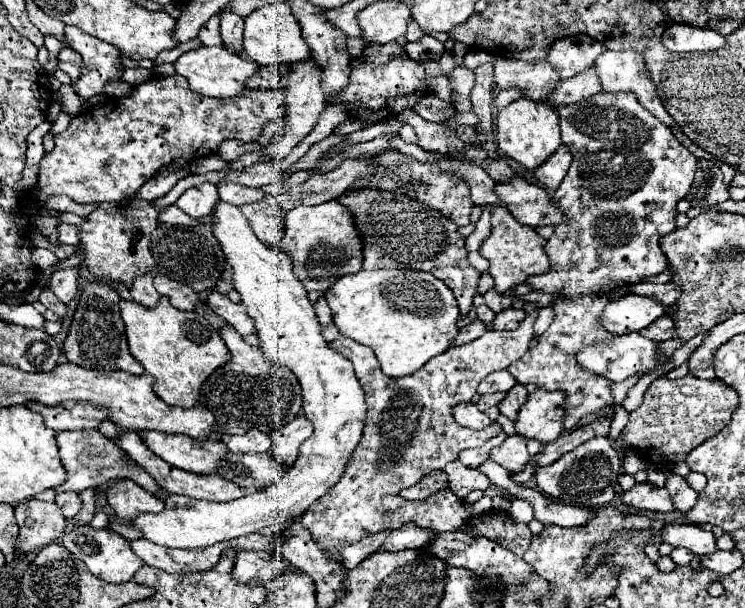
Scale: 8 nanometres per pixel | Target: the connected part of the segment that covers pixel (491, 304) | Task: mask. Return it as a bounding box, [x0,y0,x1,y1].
[484,290,512,314]

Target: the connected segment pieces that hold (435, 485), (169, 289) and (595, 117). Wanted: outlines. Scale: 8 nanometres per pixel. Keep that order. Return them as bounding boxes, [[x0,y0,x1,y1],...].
[[402,472,448,500],[154,274,210,312],[528,92,696,296]]

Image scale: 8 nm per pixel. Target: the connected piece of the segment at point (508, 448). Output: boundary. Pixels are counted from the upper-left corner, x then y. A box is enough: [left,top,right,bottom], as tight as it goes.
[490,434,530,472]

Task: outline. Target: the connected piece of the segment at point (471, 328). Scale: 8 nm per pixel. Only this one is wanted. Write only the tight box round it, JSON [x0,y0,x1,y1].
[452,320,486,346]

